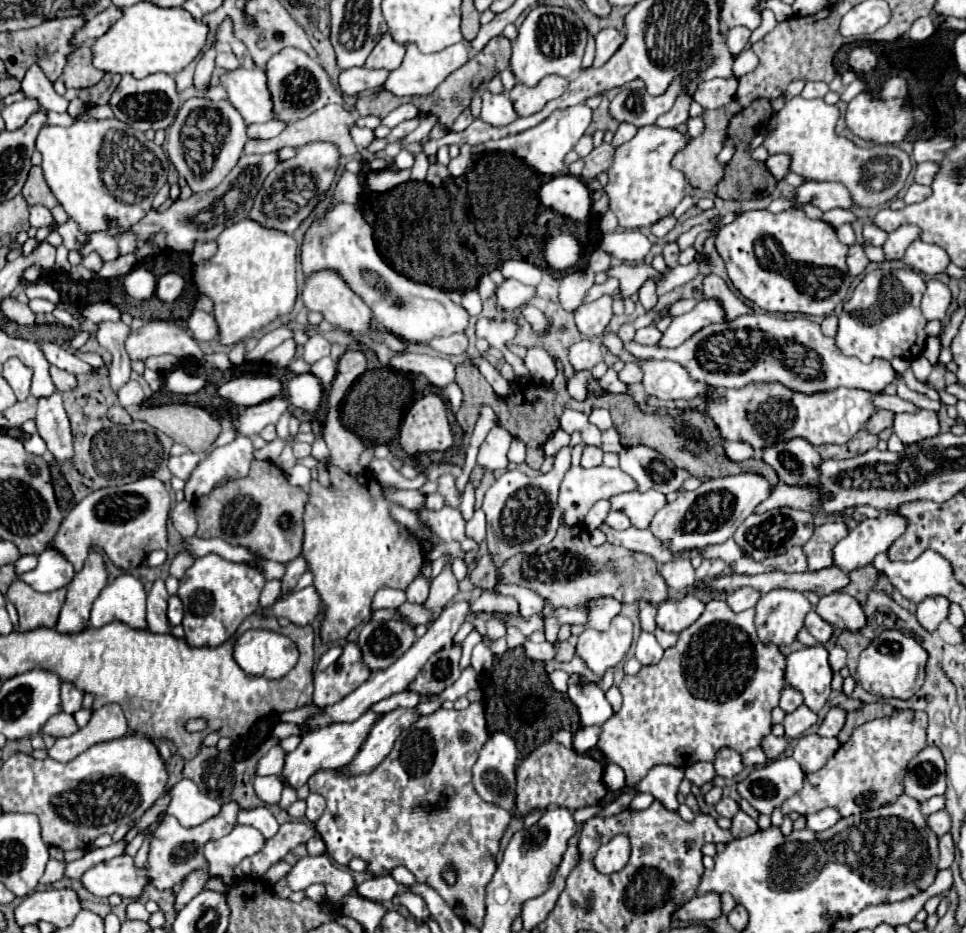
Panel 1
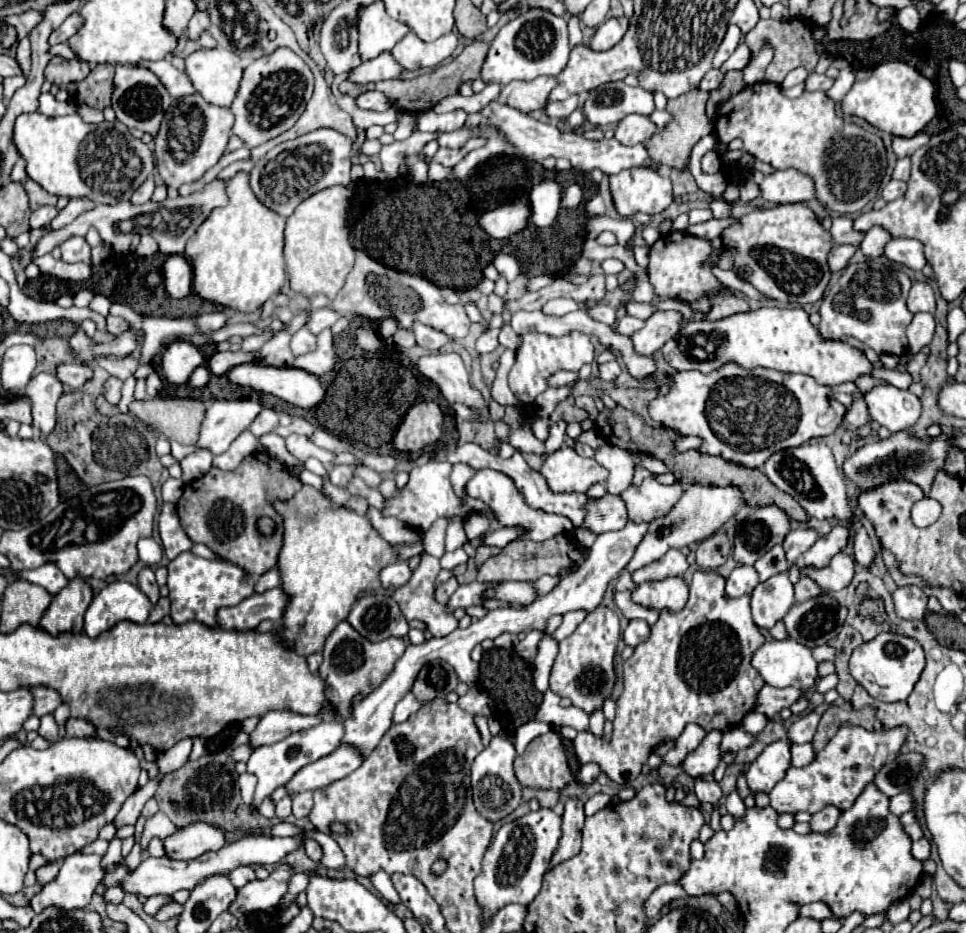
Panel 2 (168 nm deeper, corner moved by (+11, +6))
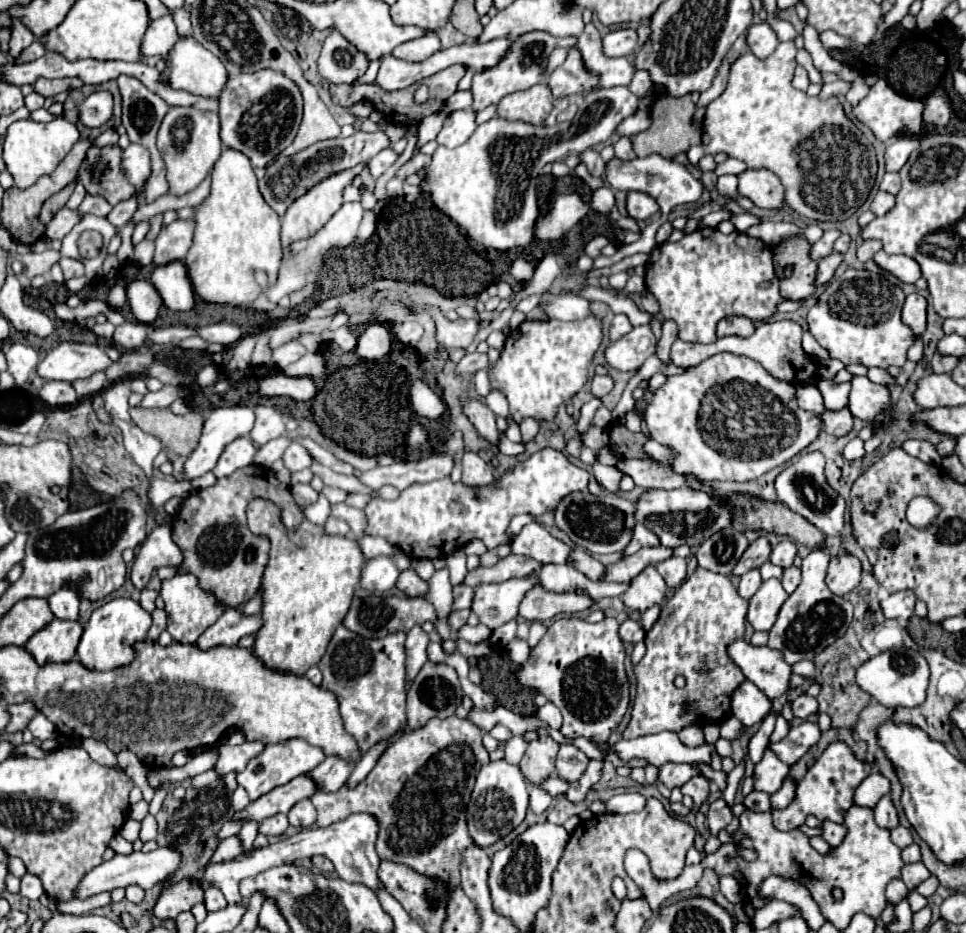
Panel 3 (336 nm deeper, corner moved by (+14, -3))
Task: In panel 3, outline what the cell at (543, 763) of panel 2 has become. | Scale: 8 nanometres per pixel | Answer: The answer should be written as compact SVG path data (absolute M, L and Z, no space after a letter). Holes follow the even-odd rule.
M540 737L536 741L530 741L520 761L520 771L528 783L540 785L550 775L554 775L554 761L556 761L558 749L560 745L552 737Z

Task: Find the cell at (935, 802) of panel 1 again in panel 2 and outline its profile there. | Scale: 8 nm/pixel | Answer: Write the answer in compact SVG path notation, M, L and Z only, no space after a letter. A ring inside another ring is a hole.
M901 792L893 798L889 798L889 812L895 816L901 816L913 808L913 798L909 792Z

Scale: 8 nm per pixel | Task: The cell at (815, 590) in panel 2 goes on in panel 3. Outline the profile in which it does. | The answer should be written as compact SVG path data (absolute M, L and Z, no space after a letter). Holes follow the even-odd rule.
M788 567L786 571L784 571L784 577L782 577L782 585L784 585L784 589L786 589L786 593L790 595L790 593L794 593L794 589L800 585L800 569L798 567Z

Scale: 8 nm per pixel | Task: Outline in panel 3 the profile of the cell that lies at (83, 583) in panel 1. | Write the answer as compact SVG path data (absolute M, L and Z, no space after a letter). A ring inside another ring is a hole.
M52 619L24 645L24 649L34 655L38 665L66 663L76 655L80 635L82 635L80 621Z

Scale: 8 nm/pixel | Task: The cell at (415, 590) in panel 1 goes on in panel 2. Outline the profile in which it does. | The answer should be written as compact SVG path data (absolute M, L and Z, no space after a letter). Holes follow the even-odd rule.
M407 562L389 564L379 572L379 580L383 588L401 588L409 578L411 578L411 570Z

